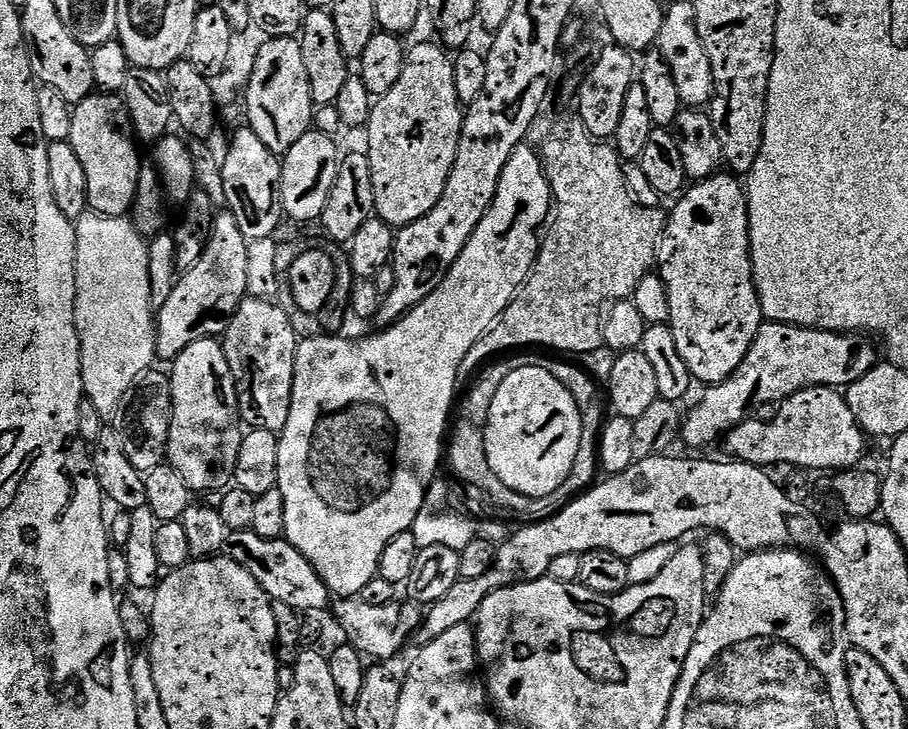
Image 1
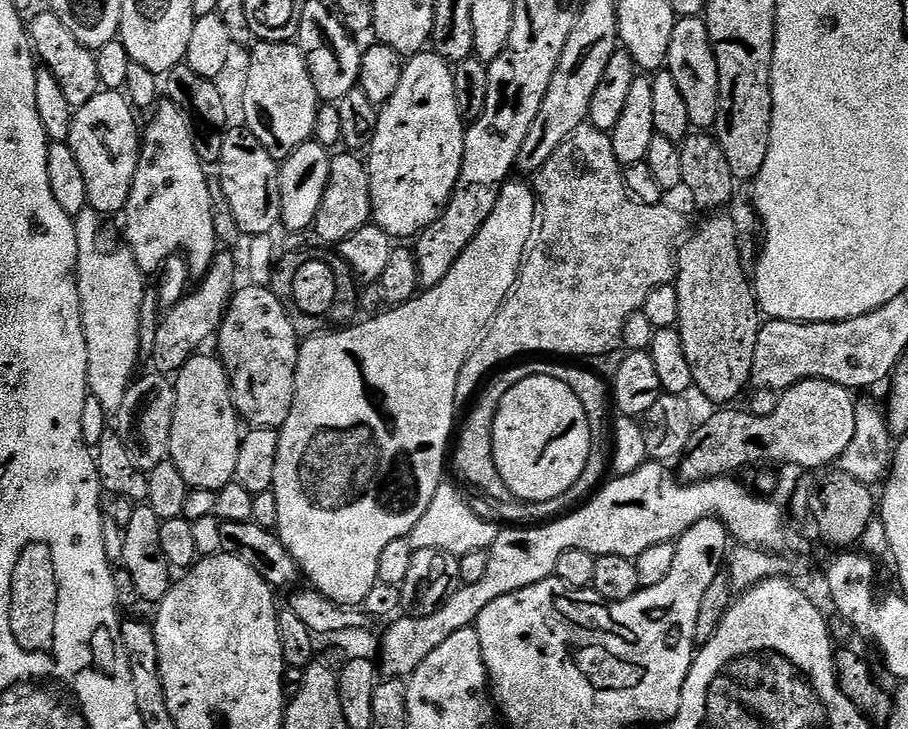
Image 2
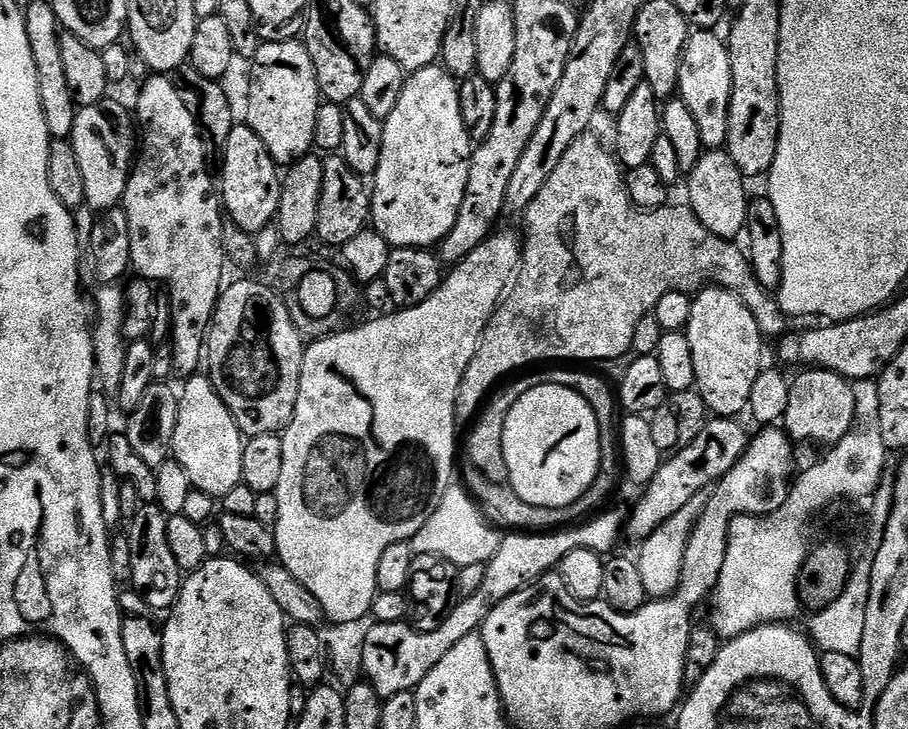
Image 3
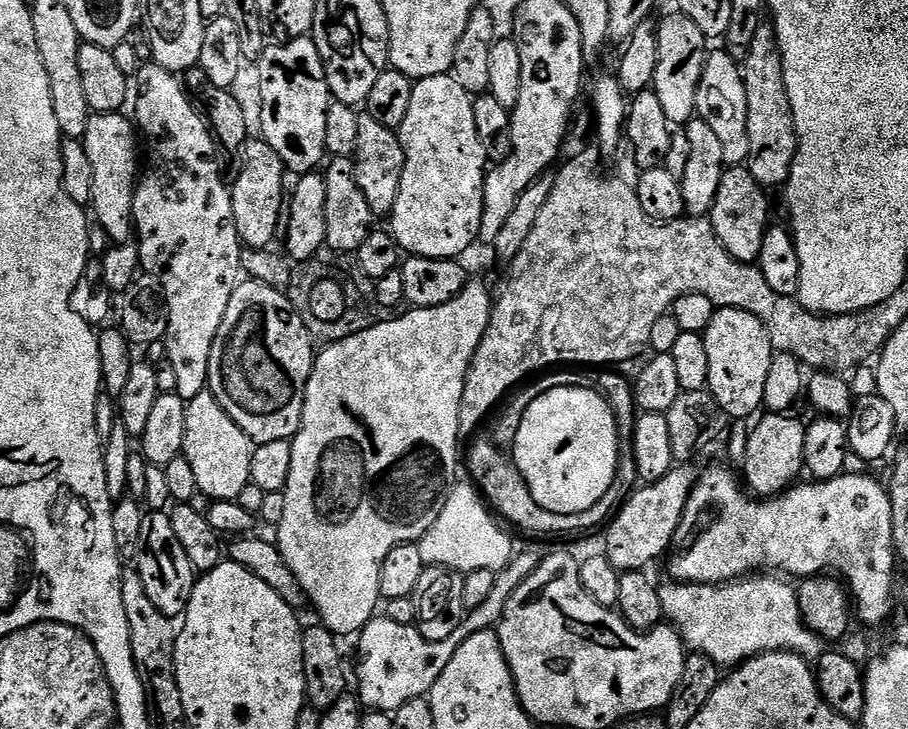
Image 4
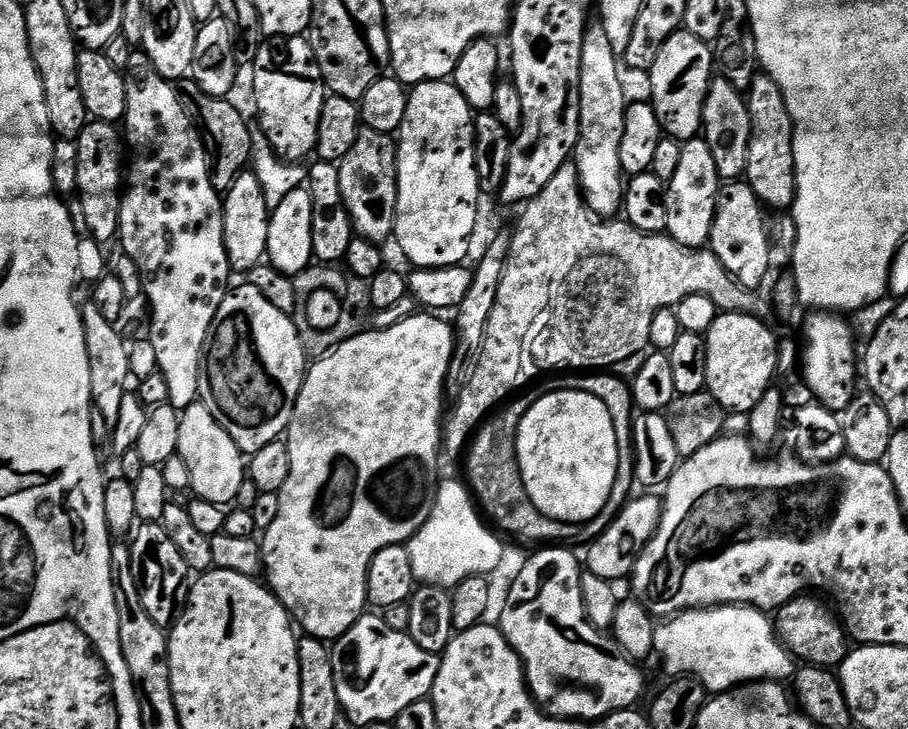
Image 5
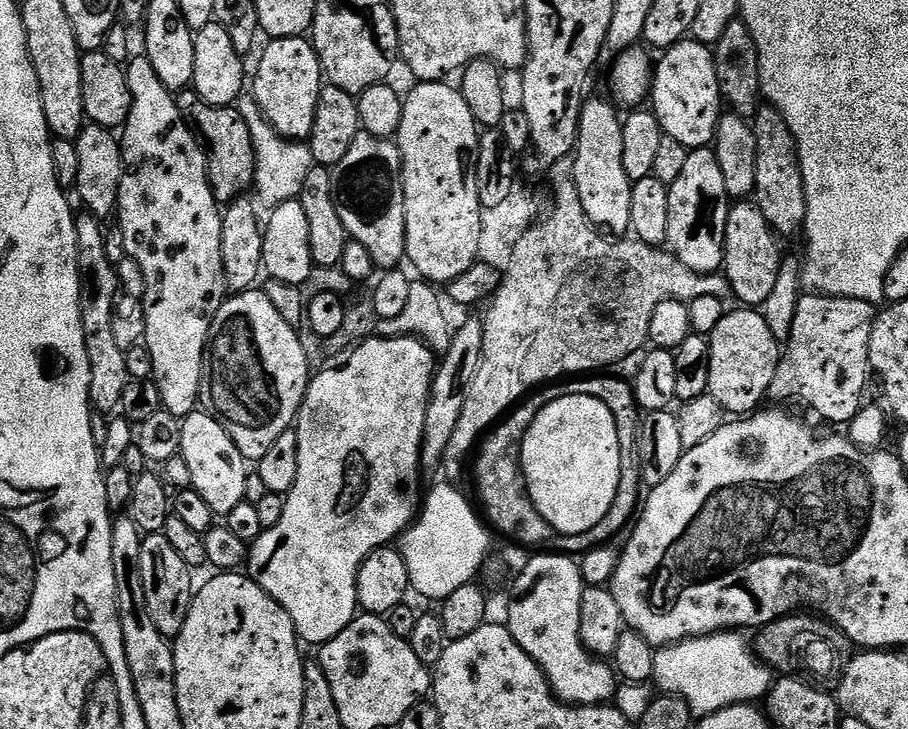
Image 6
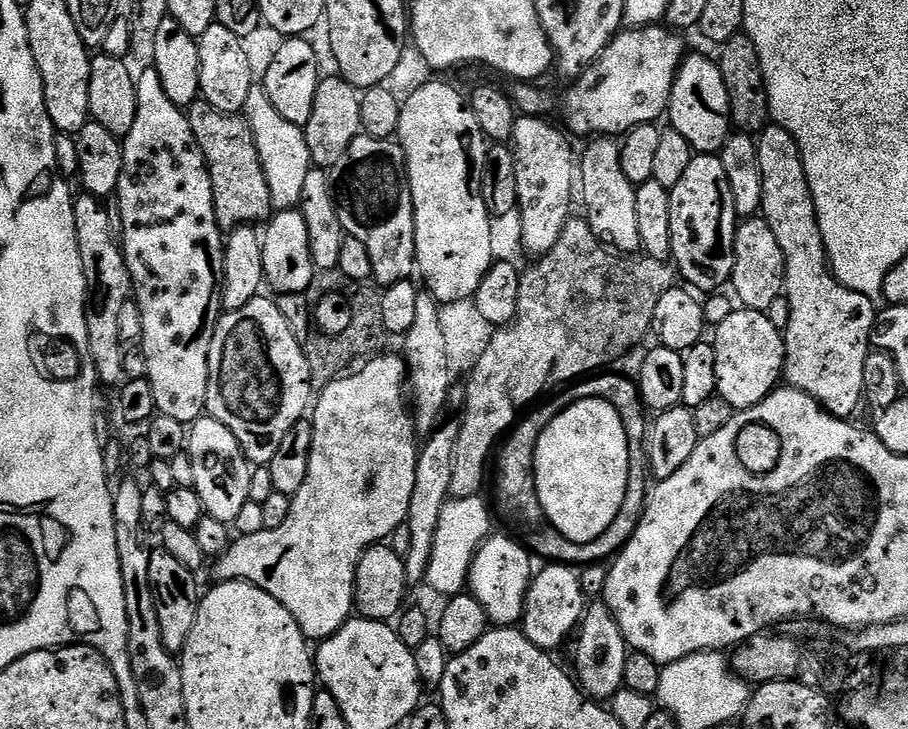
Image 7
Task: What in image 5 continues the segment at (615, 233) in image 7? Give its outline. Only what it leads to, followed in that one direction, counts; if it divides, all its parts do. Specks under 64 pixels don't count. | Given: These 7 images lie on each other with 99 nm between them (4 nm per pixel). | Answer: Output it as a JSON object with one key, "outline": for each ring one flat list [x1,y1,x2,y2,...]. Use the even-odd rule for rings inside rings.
{"outline":[[599,22,589,23,588,29,584,32,584,41,582,42,582,70,580,71,580,140,576,144,576,150,574,153,574,163,578,170,578,178,580,179,580,189,584,191,584,200,588,203,588,208,596,216,601,218,616,218,621,215,624,207,624,189,626,187,626,177,622,170,622,136,623,136,623,124,624,115,627,114,628,105,630,103,629,97,624,97,624,80,620,77,620,68,622,69,621,61,614,54,613,48,608,41,606,30]]}

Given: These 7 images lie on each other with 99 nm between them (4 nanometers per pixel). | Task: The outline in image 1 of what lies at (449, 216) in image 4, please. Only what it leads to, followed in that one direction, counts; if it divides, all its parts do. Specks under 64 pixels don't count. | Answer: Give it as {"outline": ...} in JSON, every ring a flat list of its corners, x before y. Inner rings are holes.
{"outline":[[439,43,436,44,416,44,407,49,402,78,394,82,394,90,373,103,372,117,366,125,366,155,370,162,370,174,374,178,375,215,396,230,418,222,418,218,430,214,430,210,438,206,438,198,442,198,442,190,446,190,460,145,464,112,454,86,453,61,449,53]]}

